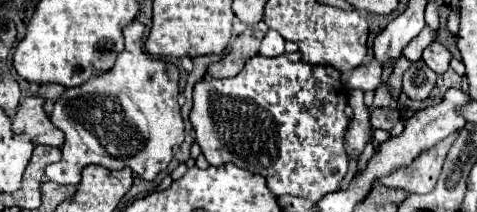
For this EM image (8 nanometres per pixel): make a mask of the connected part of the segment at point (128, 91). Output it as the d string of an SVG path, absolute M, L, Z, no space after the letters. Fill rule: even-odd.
M132 21L124 29L124 51L118 57L112 71L104 75L96 75L84 85L70 87L62 93L62 97L56 101L54 111L50 115L52 123L66 135L66 141L62 145L62 159L54 165L46 167L46 177L58 185L78 185L80 173L86 165L96 163L108 169L122 169L130 167L134 173L138 173L146 181L154 181L160 171L164 171L174 155L174 151L184 141L184 121L180 115L180 103L178 103L178 67L174 63L162 61L146 53L144 49L144 25L140 21ZM112 143L118 149L118 157L112 157L104 145Z

